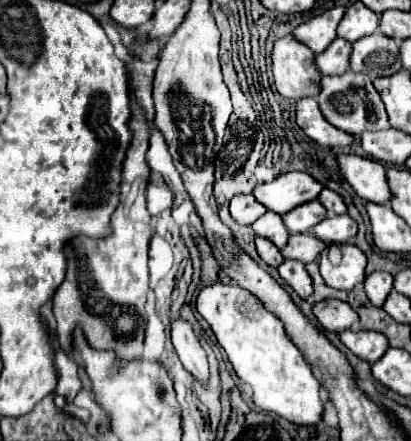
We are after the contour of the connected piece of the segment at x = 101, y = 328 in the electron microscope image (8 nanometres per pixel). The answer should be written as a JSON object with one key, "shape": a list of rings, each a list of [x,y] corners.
{"shape":[[[133,100],[133,116],[131,116],[131,132],[133,140],[127,150],[127,158],[123,162],[123,186],[121,186],[121,202],[111,218],[113,234],[105,240],[87,240],[87,238],[75,238],[71,244],[67,244],[67,260],[69,270],[65,282],[59,286],[55,298],[53,298],[53,314],[57,318],[57,338],[59,346],[67,356],[73,356],[73,330],[79,326],[85,334],[85,340],[95,350],[111,350],[117,354],[119,364],[131,362],[143,356],[143,332],[145,332],[145,300],[149,290],[149,270],[147,270],[147,248],[151,238],[151,226],[149,226],[149,212],[145,206],[145,186],[149,180],[149,166],[145,160],[147,152],[147,122],[143,122],[143,110],[135,106]]]}

